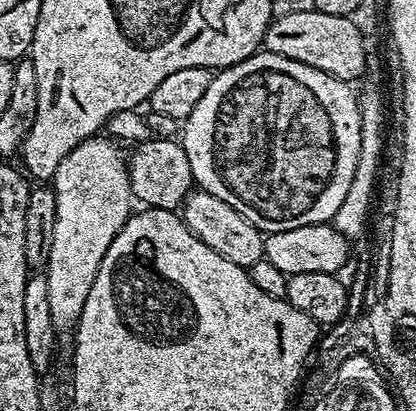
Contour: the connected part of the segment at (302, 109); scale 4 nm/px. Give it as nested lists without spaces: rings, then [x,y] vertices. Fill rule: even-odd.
[[[257,51],[242,63],[219,70],[213,76],[210,87],[206,87],[206,95],[198,99],[198,107],[190,111],[187,121],[182,125],[182,144],[186,151],[186,159],[190,159],[193,182],[203,192],[222,199],[222,203],[230,203],[230,207],[234,207],[238,215],[246,215],[246,219],[250,219],[250,223],[254,223],[254,227],[258,227],[265,234],[331,222],[338,207],[342,207],[342,199],[346,199],[346,191],[350,191],[350,183],[354,183],[354,171],[360,158],[360,102],[357,94],[352,94],[352,88],[349,82],[339,81],[334,75],[326,75],[326,71],[306,67],[306,63],[298,63],[294,59],[286,59],[282,55],[274,55],[267,51]]]

